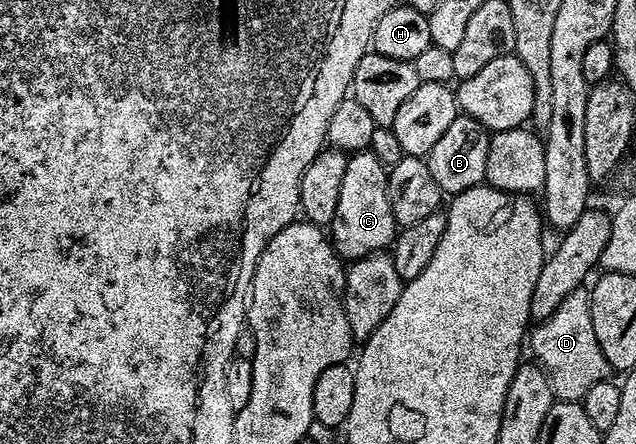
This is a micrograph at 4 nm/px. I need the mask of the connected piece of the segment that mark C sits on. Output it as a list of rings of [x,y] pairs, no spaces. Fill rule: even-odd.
[[[368,149],[353,152],[346,160],[340,201],[336,201],[336,217],[330,222],[328,234],[335,252],[346,261],[385,252],[393,244],[396,224],[390,204],[388,168]]]

